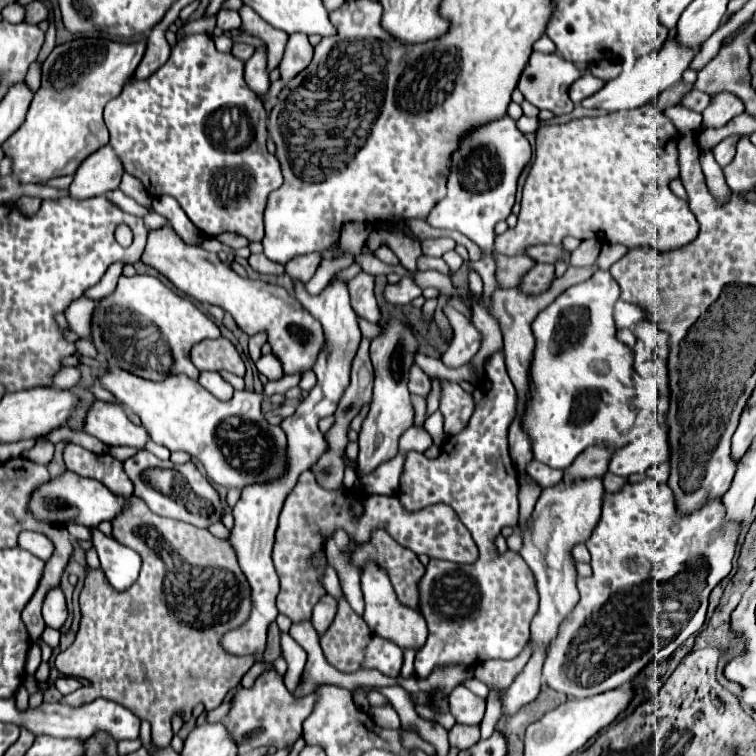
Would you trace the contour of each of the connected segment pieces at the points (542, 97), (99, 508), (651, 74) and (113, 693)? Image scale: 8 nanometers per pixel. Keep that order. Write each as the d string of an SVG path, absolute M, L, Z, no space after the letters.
M532 53L528 65L524 67L520 81L518 81L518 89L522 91L524 99L530 101L532 105L536 105L538 109L548 109L554 115L564 115L564 113L572 113L574 103L568 97L568 89L570 85L582 75L582 71L572 63L566 61L564 57L560 57L558 53Z
M66 471L62 477L48 481L44 489L36 491L32 497L32 513L42 521L54 521L54 525L62 525L66 521L76 521L86 527L98 527L102 521L112 521L130 505L130 497L118 497L110 489L106 489L100 481L78 477L72 471Z
M676 39L666 41L660 51L652 51L650 55L640 57L636 61L636 65L632 67L630 73L622 73L620 77L608 81L604 85L604 89L600 89L600 93L594 93L592 97L584 99L582 101L582 107L586 107L586 109L594 109L596 107L596 109L602 109L606 113L642 107L644 103L648 103L654 97L658 97L664 89L668 89L670 85L674 85L676 81L680 81L682 79L682 73L686 71L688 63L692 61L694 55L696 55L696 51L684 49L682 45L676 45Z
M132 497L132 509L128 509L128 513L124 513L124 517L118 517L116 521L112 521L112 527L114 527L114 539L134 551L138 551L142 555L142 569L140 569L140 577L136 579L136 583L126 589L124 593L118 593L110 587L110 583L106 581L102 569L90 569L88 577L86 577L86 583L84 583L84 589L80 593L80 611L82 611L82 621L80 621L80 629L78 629L78 635L76 635L76 641L66 649L62 651L58 657L56 657L56 669L64 675L74 675L74 677L84 677L90 681L90 687L80 687L78 691L66 695L60 699L62 705L68 705L68 707L82 707L94 699L108 699L108 701L114 701L114 703L120 703L122 707L128 707L134 715L138 715L140 719L148 719L152 723L152 747L156 749L164 749L164 747L170 747L170 741L172 741L172 727L170 727L170 719L174 713L182 713L184 721L190 719L190 713L192 713L192 705L198 705L198 703L204 703L206 711L212 711L216 709L224 697L228 695L230 689L236 689L244 677L244 673L254 665L254 657L236 657L236 655L228 655L224 653L224 649L220 649L220 637L236 627L236 625L242 625L244 619L248 619L248 609L250 609L250 593L248 593L248 583L244 581L244 575L238 567L238 561L236 561L236 555L232 553L232 547L226 543L226 541L220 541L216 537L212 537L206 529L198 529L194 525L188 525L188 523L182 523L182 521L176 521L176 519L164 519L156 513L152 513L144 501Z

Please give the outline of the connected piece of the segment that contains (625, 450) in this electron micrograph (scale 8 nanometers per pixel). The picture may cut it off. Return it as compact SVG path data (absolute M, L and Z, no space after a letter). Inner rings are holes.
M648 433L618 449L610 461L608 471L628 477L632 473L646 473L652 465L670 459L668 433Z

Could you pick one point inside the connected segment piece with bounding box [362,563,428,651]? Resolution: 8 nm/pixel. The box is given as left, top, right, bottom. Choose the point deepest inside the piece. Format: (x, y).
(387, 618)

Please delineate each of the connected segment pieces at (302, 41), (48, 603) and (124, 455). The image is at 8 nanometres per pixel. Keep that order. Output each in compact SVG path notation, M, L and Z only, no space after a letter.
M294 33L288 39L284 61L280 63L280 73L284 81L294 79L298 73L302 73L314 55L314 47L308 43L308 37L302 33Z
M52 589L52 593L46 597L42 607L42 617L46 621L46 627L62 629L62 625L68 619L68 607L66 607L62 589Z
M110 447L109 454L117 460L124 462L138 452L138 449L133 447Z

